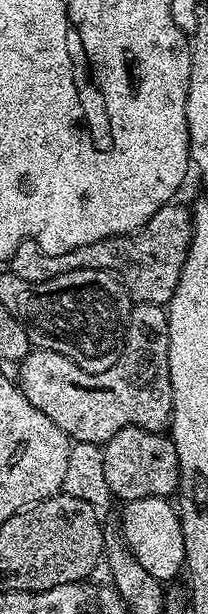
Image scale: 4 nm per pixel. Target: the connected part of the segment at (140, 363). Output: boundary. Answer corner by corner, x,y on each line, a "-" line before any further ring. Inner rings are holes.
145,303
132,304
131,314
127,320
127,334
123,340
123,352
119,354
117,363
105,371
87,373
77,363
73,363
65,355
48,349
32,348
25,359
18,362
19,377
17,384
23,390
25,399
37,407
60,431
66,433
72,442
88,441
94,445
105,443
117,435
125,427
141,427
154,433
164,432
171,424
171,380
169,379
169,319
164,306

